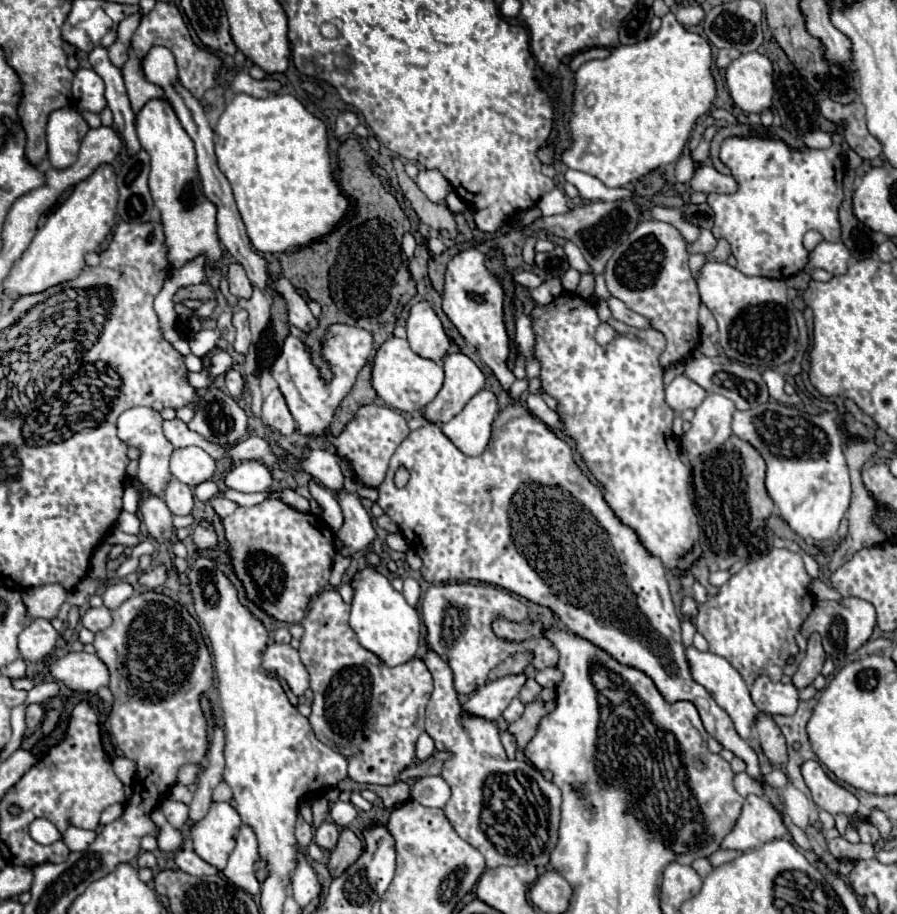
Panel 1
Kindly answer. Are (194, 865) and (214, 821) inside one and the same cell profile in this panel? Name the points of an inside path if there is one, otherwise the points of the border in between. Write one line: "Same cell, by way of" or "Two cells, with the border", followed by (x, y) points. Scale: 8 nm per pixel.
Two cells, with the border (190, 847), (194, 849), (194, 851), (203, 860), (205, 860), (205, 862), (212, 864), (221, 872)

